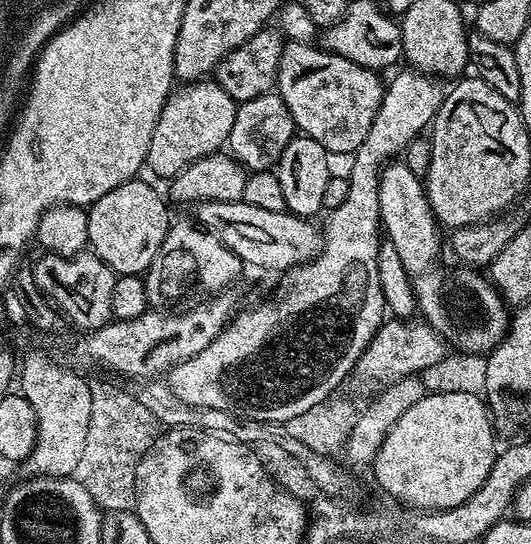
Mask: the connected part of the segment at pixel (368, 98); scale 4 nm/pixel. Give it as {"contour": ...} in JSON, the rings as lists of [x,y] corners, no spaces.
{"contour":[[[287,42],[282,48],[276,92],[287,106],[288,113],[294,119],[294,126],[301,134],[312,137],[312,141],[320,141],[320,145],[331,156],[349,156],[358,150],[358,146],[368,137],[368,129],[372,129],[372,121],[380,109],[380,101],[384,83],[379,72],[370,71],[367,67],[356,65],[321,46]]]}

